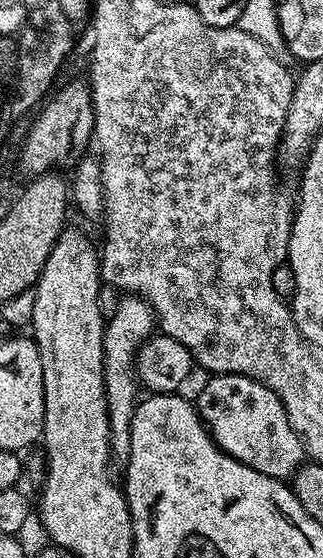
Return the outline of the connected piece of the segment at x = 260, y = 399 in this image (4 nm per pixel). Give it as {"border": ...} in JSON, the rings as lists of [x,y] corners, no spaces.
{"border":[[[212,374],[211,379],[199,391],[199,399],[197,398],[197,406],[200,415],[205,417],[205,426],[208,433],[211,435],[211,440],[215,442],[229,457],[233,457],[237,461],[241,461],[245,465],[249,465],[257,473],[265,473],[274,479],[281,479],[284,481],[290,480],[295,472],[303,466],[305,462],[305,452],[303,450],[303,442],[299,440],[299,434],[293,429],[293,425],[289,425],[289,417],[285,413],[285,409],[281,405],[281,401],[277,397],[277,393],[273,393],[273,389],[269,389],[265,385],[261,385],[257,381],[253,381],[244,375],[217,375]]]}

